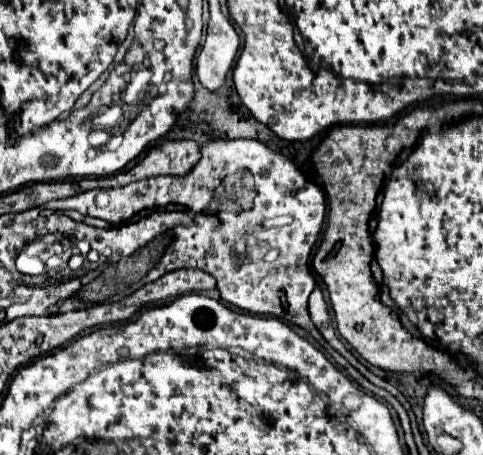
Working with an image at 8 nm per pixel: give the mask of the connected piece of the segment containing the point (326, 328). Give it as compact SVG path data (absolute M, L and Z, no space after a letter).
M316 287L316 289L312 291L308 305L310 305L310 307L308 307L308 309L310 309L310 317L312 317L314 325L316 325L316 329L322 333L322 337L324 337L342 357L346 357L348 363L352 363L352 365L360 363L360 361L348 351L348 347L338 339L338 335L336 335L336 331L334 331L334 325L332 325L332 319L330 319L330 311L328 311L324 293L322 293L320 287Z

